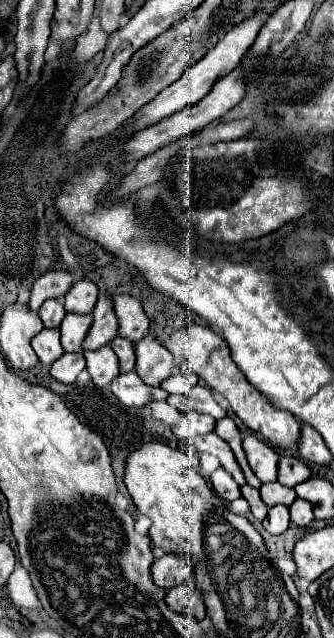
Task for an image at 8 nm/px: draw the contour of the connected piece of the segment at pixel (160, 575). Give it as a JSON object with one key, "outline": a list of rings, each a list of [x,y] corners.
{"outline":[[[167,553],[155,561],[151,567],[151,577],[157,587],[171,589],[193,577],[193,561],[187,557],[181,559],[177,553]]]}

